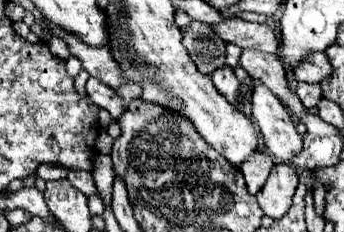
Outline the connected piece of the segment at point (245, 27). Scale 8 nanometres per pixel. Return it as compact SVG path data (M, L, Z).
M228 18L222 24L216 24L214 30L222 40L232 42L240 48L254 48L260 52L276 54L280 46L274 30L268 24L254 24L238 18Z

